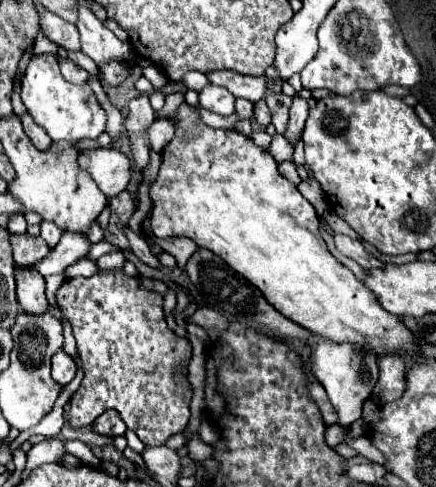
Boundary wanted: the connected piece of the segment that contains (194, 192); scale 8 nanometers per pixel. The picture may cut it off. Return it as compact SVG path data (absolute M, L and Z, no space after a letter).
M183 103L167 119L175 125L175 137L163 149L159 175L149 191L155 205L151 215L151 229L155 237L183 235L193 239L199 247L211 249L227 265L237 269L237 273L257 285L279 313L321 337L335 343L351 341L357 345L369 345L369 349L377 355L415 355L409 329L405 329L395 315L381 309L373 293L369 293L369 289L329 253L323 237L319 237L319 219L313 205L307 199L303 203L303 195L297 187L281 177L277 161L269 151L257 147L251 137L235 129L213 129L205 125L197 107L189 103Z

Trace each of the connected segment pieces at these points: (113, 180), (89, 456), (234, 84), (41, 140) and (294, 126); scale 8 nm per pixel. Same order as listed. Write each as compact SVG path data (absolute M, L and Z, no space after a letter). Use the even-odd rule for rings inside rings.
M89 149L79 155L79 165L107 197L117 197L131 179L131 161L115 149Z
M79 439L67 441L67 443L65 443L65 449L67 449L71 455L75 455L77 459L81 459L81 463L87 463L87 465L91 465L91 467L99 465L99 459L97 459L97 457L91 453L91 449L89 449L83 441L79 441Z
M221 71L221 73L209 73L209 79L213 85L221 85L229 89L235 97L243 97L249 101L259 101L267 93L267 79L265 77L249 77L233 71Z
M23 115L21 117L21 121L23 121L23 129L25 129L25 133L29 135L29 139L33 141L33 145L37 147L37 149L41 149L41 151L45 151L45 149L51 149L51 139L49 139L49 135L39 127L39 125L35 125L35 121L33 121L33 117L31 115Z
M295 95L293 97L293 105L289 109L289 129L287 129L287 139L291 143L295 143L301 137L301 131L305 127L305 121L309 117L309 105L307 99Z

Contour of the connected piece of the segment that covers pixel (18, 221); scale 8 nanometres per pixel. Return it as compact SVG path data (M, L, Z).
M15 213L7 225L7 230L14 234L23 234L27 231L27 222L24 214Z

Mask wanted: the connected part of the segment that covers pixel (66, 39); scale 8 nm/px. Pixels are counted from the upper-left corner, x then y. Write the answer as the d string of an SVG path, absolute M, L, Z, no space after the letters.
M45 11L41 15L41 31L45 33L45 37L51 43L55 43L67 51L81 51L77 27L73 23L59 19L54 13Z

